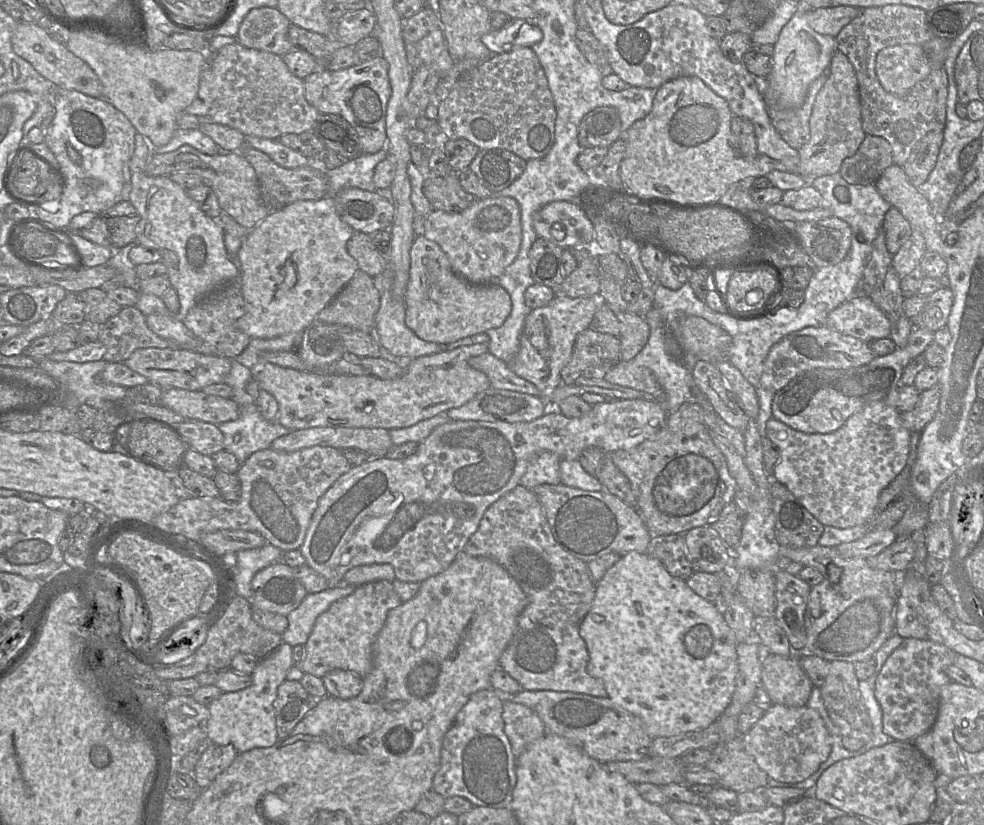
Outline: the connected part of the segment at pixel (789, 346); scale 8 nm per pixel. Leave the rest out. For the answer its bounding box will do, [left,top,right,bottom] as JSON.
[761,325,874,394]

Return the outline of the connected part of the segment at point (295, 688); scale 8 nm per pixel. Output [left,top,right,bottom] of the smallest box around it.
[274,680,318,739]

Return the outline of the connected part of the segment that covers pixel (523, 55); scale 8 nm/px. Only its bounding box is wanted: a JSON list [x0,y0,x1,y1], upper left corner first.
[437,46,556,161]

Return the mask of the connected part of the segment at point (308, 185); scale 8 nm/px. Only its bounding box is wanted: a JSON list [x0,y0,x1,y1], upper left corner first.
[241,146,327,213]

